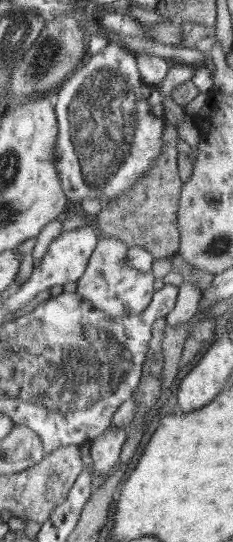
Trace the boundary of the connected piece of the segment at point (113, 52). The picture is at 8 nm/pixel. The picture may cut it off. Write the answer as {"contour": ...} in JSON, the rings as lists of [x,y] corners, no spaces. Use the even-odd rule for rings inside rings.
{"contour":[[[112,42],[104,52],[86,57],[83,67],[62,84],[55,105],[59,118],[55,160],[68,198],[114,200],[134,188],[153,169],[164,147],[162,139],[168,121],[165,98],[174,94],[176,86],[192,80],[194,66],[196,64],[174,63],[164,81],[151,85],[143,81],[136,53],[119,42]]]}

